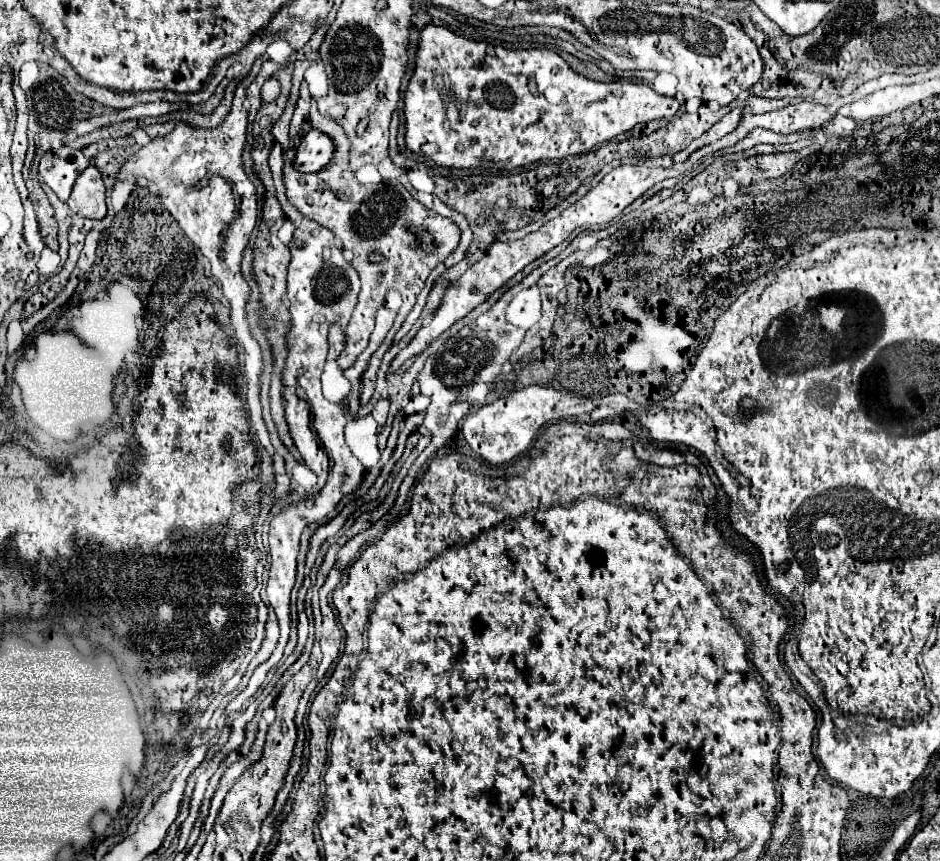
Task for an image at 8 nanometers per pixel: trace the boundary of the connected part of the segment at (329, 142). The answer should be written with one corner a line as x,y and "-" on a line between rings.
311,129
303,139
301,145
295,149
295,169
301,173
317,173
321,171
335,155
335,141
321,131

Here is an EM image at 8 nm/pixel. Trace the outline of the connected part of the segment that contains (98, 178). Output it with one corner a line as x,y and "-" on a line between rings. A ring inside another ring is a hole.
89,165
75,181
73,193
67,201
73,213
87,219
103,219
107,213
105,205
105,183
103,175
95,165

